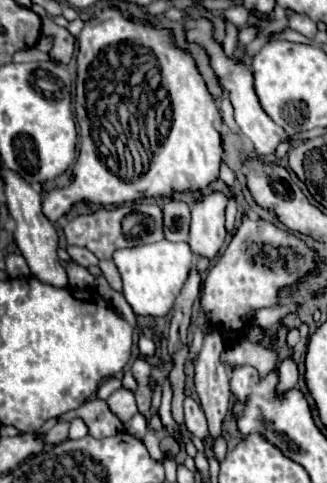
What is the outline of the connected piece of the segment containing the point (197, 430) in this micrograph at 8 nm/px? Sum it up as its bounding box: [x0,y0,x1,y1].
[184,397,208,439]

